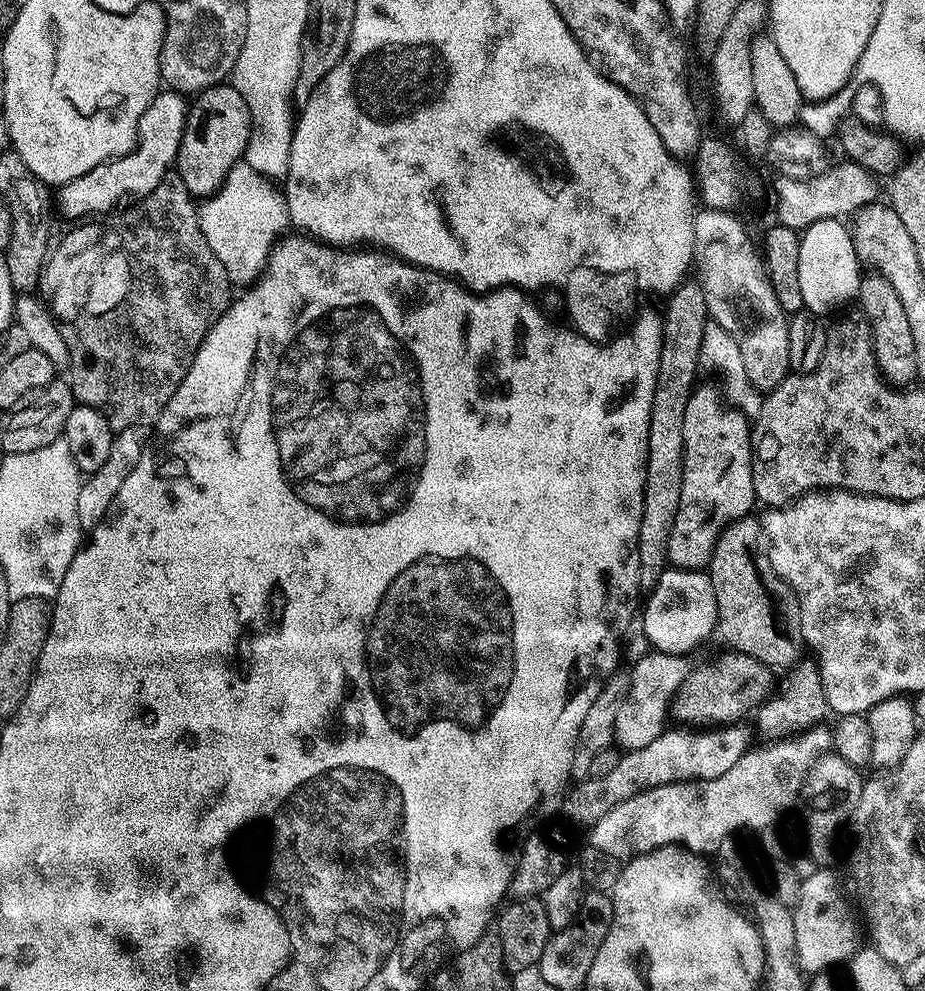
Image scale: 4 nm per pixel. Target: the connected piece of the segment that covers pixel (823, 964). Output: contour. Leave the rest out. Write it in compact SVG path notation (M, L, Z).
M817 868L814 874L803 877L800 882L800 897L794 906L794 930L798 938L800 967L808 974L820 974L832 970L828 968L843 960L844 963L851 961L858 949L856 920L834 873L827 868Z

